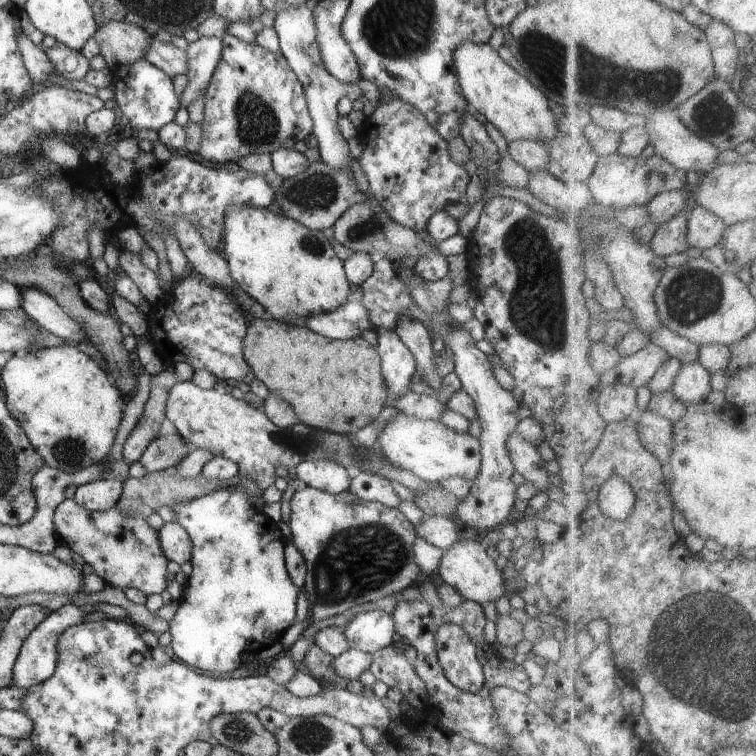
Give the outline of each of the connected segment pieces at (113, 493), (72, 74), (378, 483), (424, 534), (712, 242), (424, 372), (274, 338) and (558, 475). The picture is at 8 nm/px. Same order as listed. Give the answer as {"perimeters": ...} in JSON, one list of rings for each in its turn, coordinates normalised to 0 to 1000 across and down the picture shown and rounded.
{"perimeters":[[[[127,634],[102,642],[95,661],[119,677],[138,677],[156,668],[161,649],[163,638],[151,634]]],[[[60,46],[52,62],[71,83],[77,98],[90,106],[106,106],[120,91],[118,79],[108,73],[107,67],[93,65],[66,46]]],[[[484,623],[466,627],[460,649],[483,663],[497,663],[525,673],[532,664],[513,634],[491,628]]],[[[565,683],[553,697],[548,698],[550,709],[561,712],[587,729],[606,718],[610,712],[611,696],[593,684]]],[[[919,270],[911,294],[911,319],[921,328],[935,332],[950,325],[962,308],[962,292],[933,272]]],[[[545,417],[526,419],[525,429],[520,434],[530,451],[545,464],[550,475],[553,493],[565,503],[565,507],[575,516],[583,513],[585,501],[578,496],[571,463],[571,446],[563,435],[563,430]]],[[[351,417],[347,422],[335,422],[328,430],[321,447],[321,470],[337,500],[344,501],[357,520],[373,524],[389,540],[397,558],[423,569],[464,575],[497,557],[516,532],[512,505],[504,493],[503,467],[479,446],[452,452],[434,450],[402,431],[377,430]]],[[[680,569],[677,574],[669,581],[669,593],[681,622],[684,622],[694,632],[694,638],[709,643],[716,648],[716,655],[726,651],[729,655],[746,652],[746,619],[734,612],[722,612],[713,595],[698,582],[690,579],[687,571]]]]}

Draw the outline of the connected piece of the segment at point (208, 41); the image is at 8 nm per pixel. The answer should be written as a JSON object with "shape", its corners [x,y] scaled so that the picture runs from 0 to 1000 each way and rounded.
{"shape":[[[266,48],[262,54],[250,58],[246,66],[250,85],[246,97],[249,110],[237,128],[241,143],[246,144],[254,138],[276,112],[294,65],[294,52],[286,48]]]}

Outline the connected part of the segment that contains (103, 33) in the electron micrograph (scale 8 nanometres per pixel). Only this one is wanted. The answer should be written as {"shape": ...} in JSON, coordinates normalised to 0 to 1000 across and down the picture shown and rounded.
{"shape":[[[153,28],[128,36],[123,49],[132,58],[131,71],[148,91],[190,78],[204,50],[184,34]]]}

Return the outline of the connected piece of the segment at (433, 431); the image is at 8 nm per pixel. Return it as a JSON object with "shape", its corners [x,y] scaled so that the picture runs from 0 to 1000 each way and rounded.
{"shape":[[[529,545],[501,570],[499,587],[521,616],[573,640],[606,631],[626,642],[638,614],[635,583],[620,571],[601,569],[585,557],[562,557]]]}

